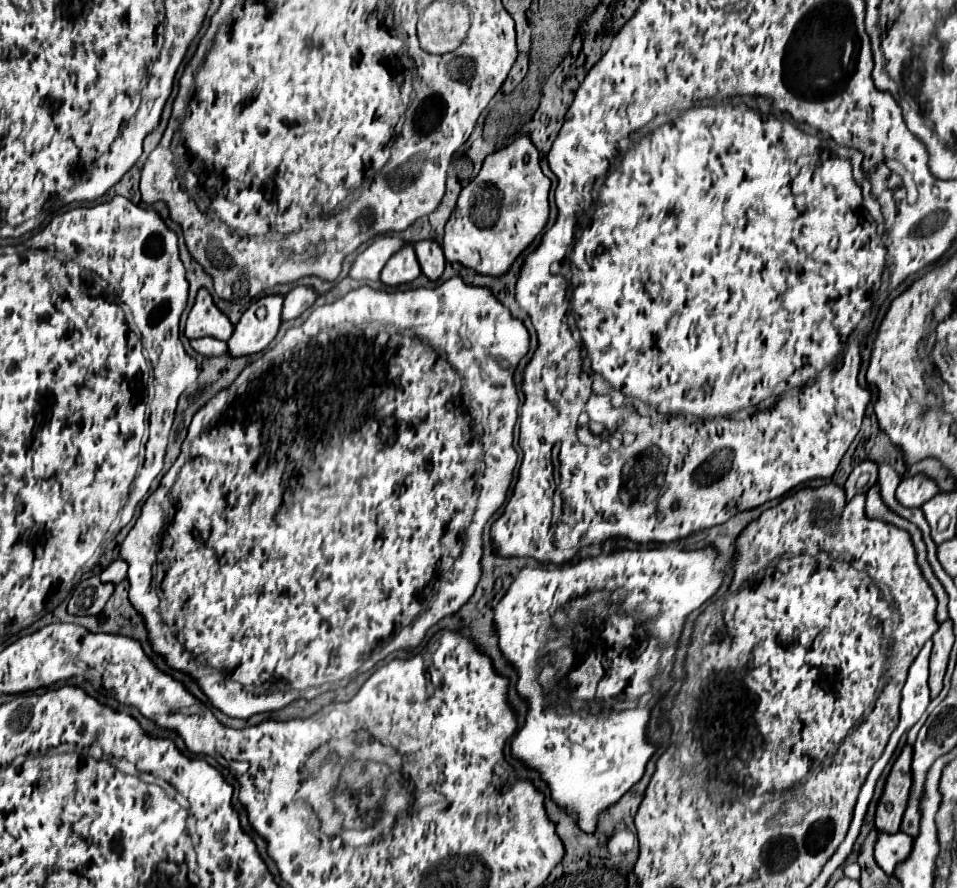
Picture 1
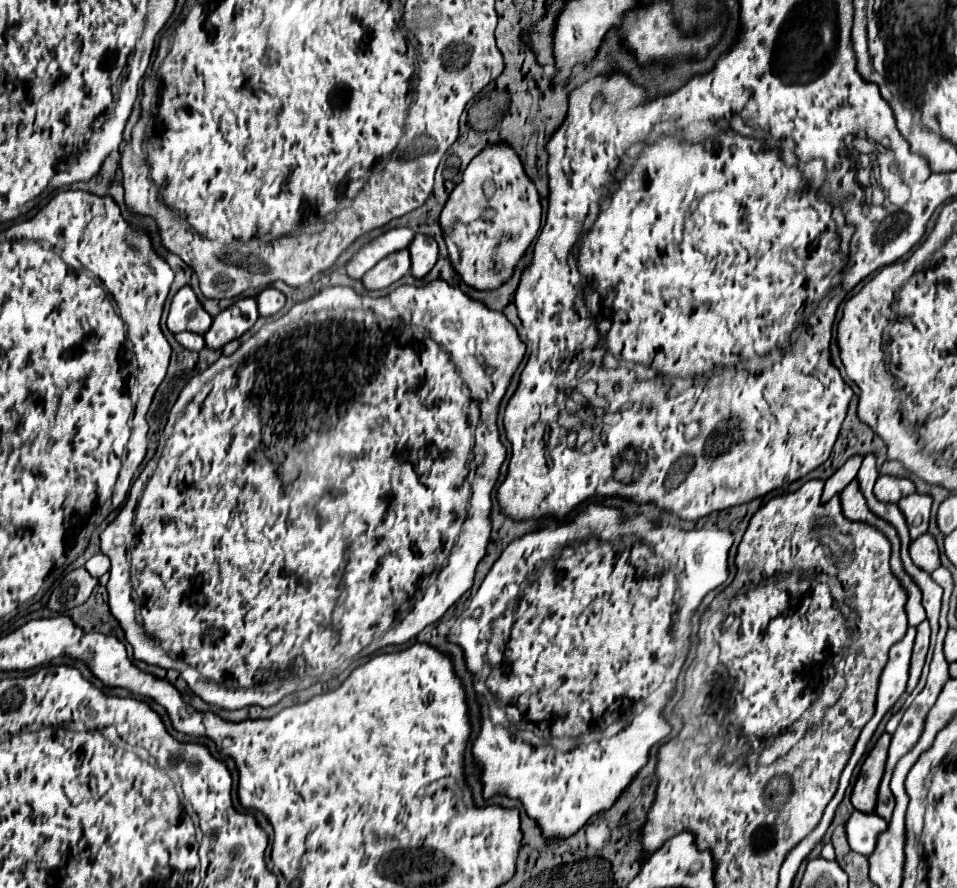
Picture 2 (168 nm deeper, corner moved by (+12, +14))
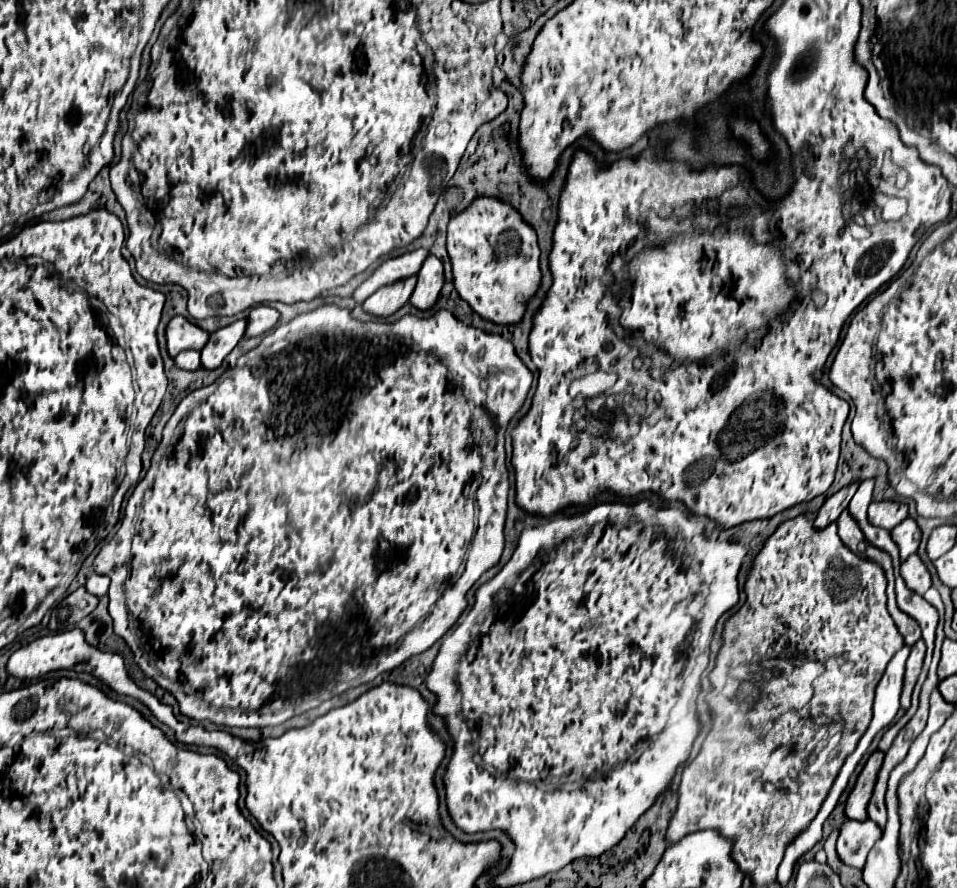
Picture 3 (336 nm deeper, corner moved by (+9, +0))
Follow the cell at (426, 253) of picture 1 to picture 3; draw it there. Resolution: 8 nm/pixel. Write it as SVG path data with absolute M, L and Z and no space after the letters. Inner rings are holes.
M430 254L418 272L418 284L410 296L410 302L416 308L426 310L436 302L442 286L444 286L442 262L434 254Z

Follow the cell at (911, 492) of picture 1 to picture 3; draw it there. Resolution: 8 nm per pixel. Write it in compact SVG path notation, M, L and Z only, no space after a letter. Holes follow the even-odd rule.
M892 500L872 502L870 508L868 508L868 520L874 526L880 526L880 528L886 528L886 530L892 530L906 516L908 516L908 506L892 502Z

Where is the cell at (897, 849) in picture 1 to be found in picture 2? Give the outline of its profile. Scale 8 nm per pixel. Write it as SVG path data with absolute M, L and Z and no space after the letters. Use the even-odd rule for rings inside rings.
M855 810L845 824L847 842L849 842L851 850L857 854L869 856L875 848L877 836L879 836L879 832L883 832L883 828L887 828L887 822L883 818L879 818L877 814L865 814L865 812Z

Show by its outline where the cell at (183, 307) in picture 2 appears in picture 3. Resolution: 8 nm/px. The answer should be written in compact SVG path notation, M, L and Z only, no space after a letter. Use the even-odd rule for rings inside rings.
M174 316L166 326L168 354L174 358L182 350L202 350L210 338L206 330L196 326L184 316Z

